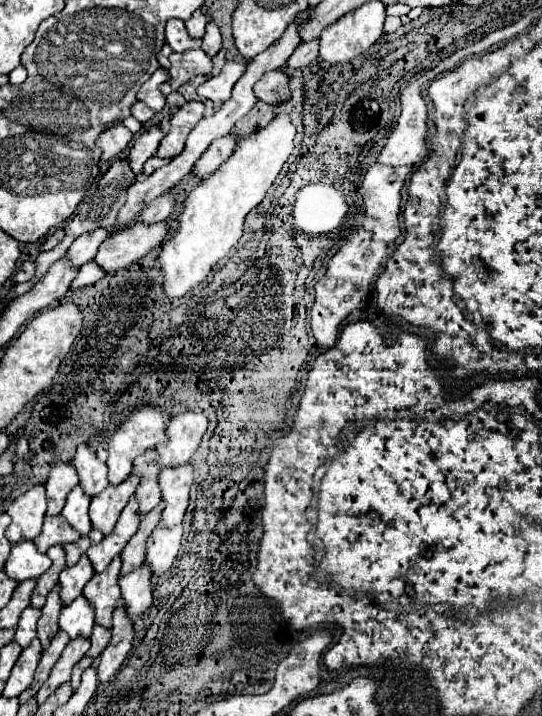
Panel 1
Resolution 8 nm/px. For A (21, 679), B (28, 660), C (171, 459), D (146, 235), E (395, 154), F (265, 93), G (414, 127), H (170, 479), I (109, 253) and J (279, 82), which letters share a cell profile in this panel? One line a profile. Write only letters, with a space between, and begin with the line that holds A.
A B
C
D I
E G
F J
H

